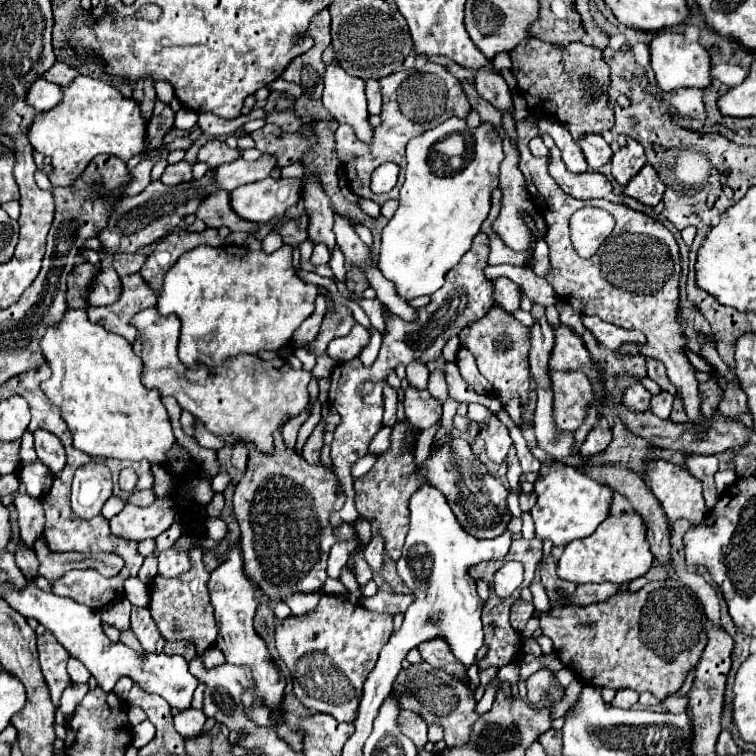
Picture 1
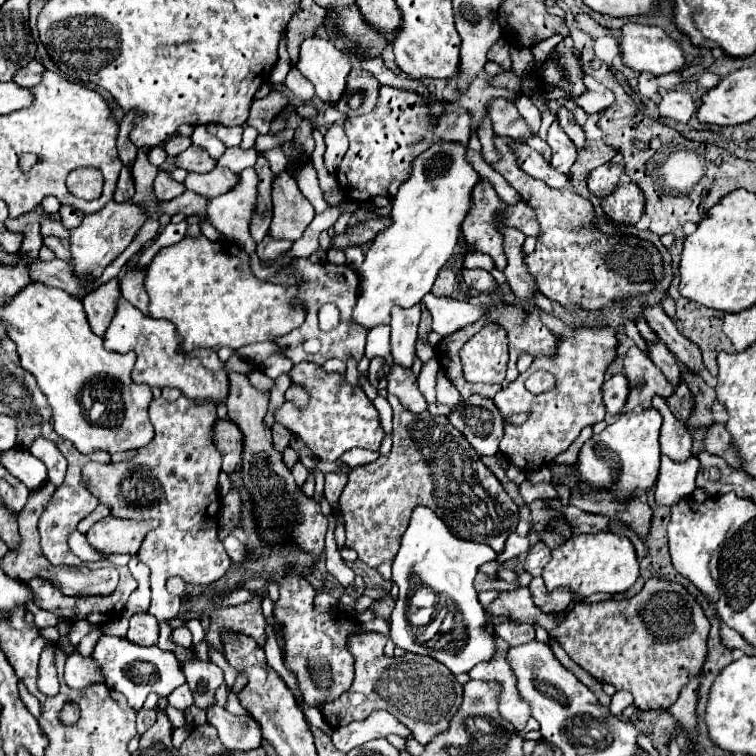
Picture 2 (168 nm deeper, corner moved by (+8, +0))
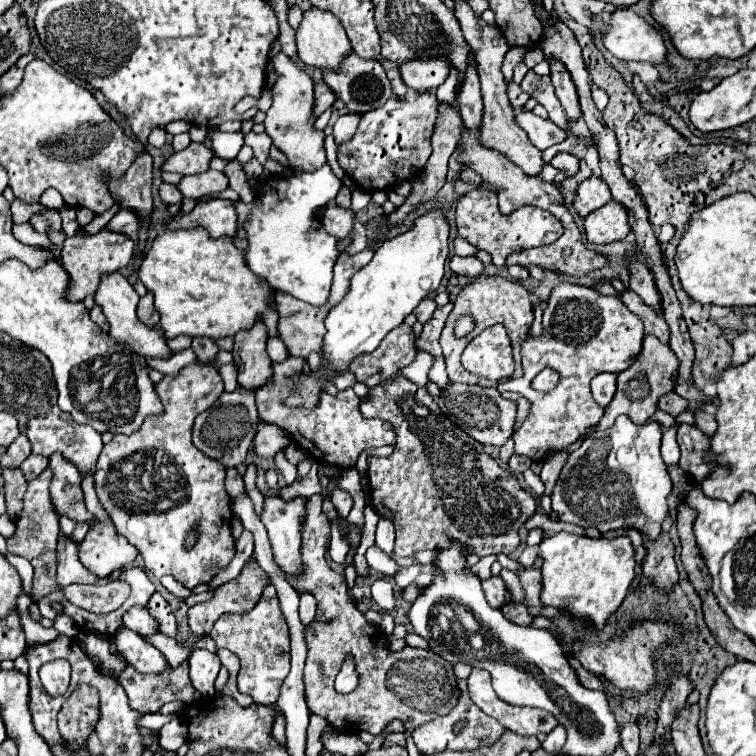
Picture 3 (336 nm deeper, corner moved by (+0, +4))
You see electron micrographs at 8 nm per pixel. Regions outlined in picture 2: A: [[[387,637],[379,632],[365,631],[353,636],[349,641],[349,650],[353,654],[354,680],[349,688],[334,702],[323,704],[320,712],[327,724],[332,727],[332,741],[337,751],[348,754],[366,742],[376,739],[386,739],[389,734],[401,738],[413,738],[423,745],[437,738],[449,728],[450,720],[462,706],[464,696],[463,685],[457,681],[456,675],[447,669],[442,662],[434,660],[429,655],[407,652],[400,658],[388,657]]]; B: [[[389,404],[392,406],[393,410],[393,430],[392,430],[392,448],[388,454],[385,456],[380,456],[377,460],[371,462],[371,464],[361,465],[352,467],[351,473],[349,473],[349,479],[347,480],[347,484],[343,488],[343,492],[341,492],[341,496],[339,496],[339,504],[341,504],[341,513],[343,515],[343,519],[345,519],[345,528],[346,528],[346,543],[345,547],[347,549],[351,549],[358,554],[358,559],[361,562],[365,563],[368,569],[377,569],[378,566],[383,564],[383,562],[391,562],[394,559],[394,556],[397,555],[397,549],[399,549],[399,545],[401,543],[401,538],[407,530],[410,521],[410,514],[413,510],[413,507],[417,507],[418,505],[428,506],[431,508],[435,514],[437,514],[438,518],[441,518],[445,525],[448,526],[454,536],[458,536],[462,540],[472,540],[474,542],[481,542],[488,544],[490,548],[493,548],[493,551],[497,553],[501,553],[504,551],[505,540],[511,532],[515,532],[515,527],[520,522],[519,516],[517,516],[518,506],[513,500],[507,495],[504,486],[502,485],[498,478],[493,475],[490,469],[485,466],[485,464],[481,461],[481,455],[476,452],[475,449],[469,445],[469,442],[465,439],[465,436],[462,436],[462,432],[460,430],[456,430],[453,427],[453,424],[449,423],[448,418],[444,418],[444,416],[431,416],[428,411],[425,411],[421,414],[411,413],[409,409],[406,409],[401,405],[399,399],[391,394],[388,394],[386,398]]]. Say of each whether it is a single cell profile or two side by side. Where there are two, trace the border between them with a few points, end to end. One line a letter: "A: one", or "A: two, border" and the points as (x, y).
A: two, border (334, 729), (353, 720), (362, 720), (375, 710), (385, 709), (394, 715), (414, 736)
B: one

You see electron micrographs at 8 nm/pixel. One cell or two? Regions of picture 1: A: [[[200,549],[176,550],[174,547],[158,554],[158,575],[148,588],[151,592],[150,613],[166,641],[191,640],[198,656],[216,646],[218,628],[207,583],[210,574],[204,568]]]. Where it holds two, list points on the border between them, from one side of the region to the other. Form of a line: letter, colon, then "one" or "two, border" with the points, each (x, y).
A: two, border (191, 550), (191, 567), (189, 569), (168, 577), (157, 575)

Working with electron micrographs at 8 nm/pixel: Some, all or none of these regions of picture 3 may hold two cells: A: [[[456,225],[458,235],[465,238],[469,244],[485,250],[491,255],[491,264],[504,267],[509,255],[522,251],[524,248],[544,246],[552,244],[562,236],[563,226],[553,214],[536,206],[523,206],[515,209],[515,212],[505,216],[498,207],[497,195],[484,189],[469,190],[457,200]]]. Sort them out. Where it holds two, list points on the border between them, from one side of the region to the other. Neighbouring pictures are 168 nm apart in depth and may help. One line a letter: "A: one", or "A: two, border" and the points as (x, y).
A: one

